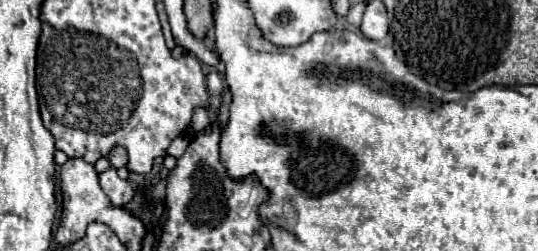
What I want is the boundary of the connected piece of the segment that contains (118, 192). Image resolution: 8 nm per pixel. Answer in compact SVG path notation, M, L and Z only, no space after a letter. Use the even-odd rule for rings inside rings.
M115 168L99 174L99 184L103 192L109 196L113 206L125 206L127 202L133 200L133 188L127 180L121 180L115 172Z

